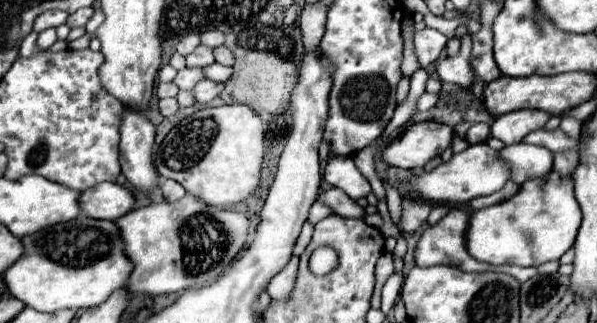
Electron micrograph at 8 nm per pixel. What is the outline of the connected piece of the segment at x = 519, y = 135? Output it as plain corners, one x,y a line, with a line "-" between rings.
514,110
502,114
492,124
492,136
504,144
518,144
522,138
548,122
550,114
542,110

